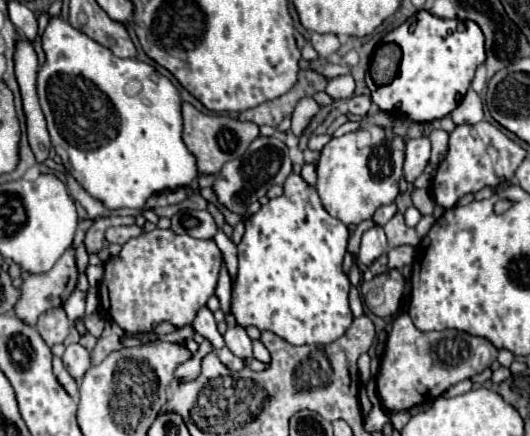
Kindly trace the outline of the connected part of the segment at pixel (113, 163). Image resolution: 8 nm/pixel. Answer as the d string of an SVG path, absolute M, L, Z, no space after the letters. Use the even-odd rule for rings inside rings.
M51 18L47 28L45 28L45 34L43 34L43 50L45 50L45 66L39 70L39 76L37 76L37 94L39 94L39 102L41 102L41 110L45 114L45 120L47 120L47 130L49 130L49 136L51 136L51 142L53 146L63 146L69 154L69 162L71 162L71 176L79 182L79 186L91 194L95 200L103 202L103 206L107 210L115 210L115 208L143 208L147 198L151 198L153 194L159 194L159 192L165 192L165 190L175 190L175 188L187 188L191 186L191 182L199 176L199 170L197 170L197 158L193 158L193 154L187 150L183 138L181 138L181 132L183 132L183 124L181 124L181 96L179 96L179 90L173 86L173 82L159 74L153 66L137 60L137 58L117 58L111 50L107 50L105 46L93 42L91 38L87 38L85 34L81 34L79 30L71 28L69 22L61 20L61 18ZM139 84L137 88L137 94L127 94L125 86L135 86Z

